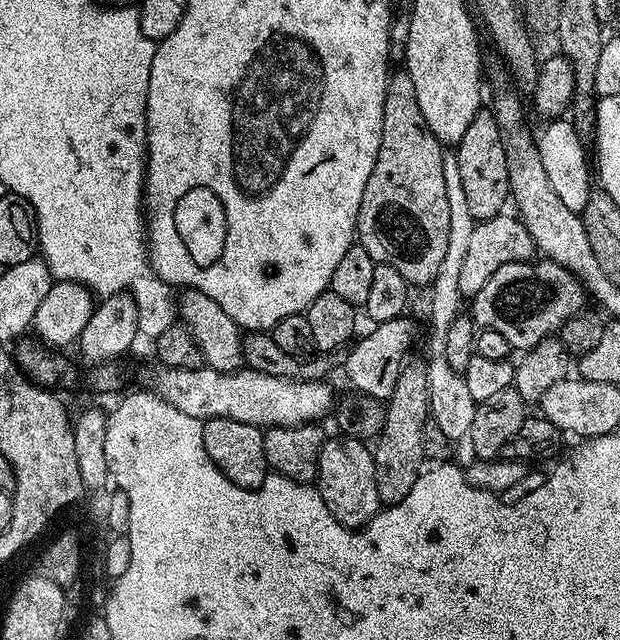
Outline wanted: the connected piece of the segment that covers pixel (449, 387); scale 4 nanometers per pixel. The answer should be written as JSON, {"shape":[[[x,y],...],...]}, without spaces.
{"shape":[[[445,153],[442,164],[442,176],[446,179],[446,201],[450,207],[450,240],[446,242],[446,256],[438,268],[438,276],[430,283],[432,295],[428,298],[428,310],[432,313],[432,358],[428,363],[428,408],[431,421],[448,438],[467,439],[470,424],[474,420],[476,401],[470,396],[467,377],[461,371],[450,368],[444,353],[446,352],[446,328],[454,324],[461,313],[462,295],[458,288],[458,279],[462,277],[462,264],[466,261],[466,248],[470,244],[477,220],[470,216],[470,207],[466,201],[466,191],[462,188],[462,175],[458,173],[458,160],[455,153]]]}

